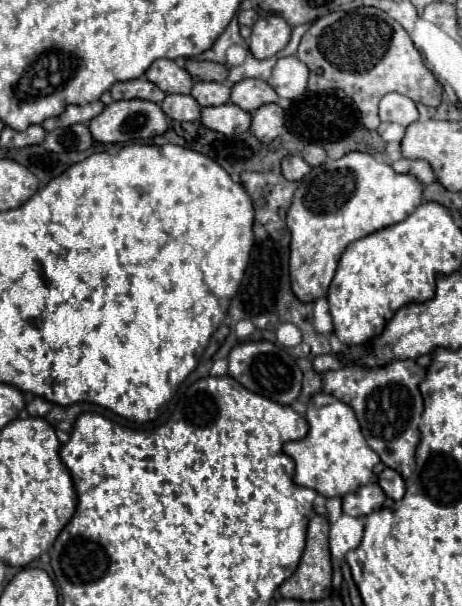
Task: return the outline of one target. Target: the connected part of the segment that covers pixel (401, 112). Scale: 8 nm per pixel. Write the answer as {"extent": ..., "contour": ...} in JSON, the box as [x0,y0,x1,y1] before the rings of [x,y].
{"extent":[379,93,419,127],"contour":[[[389,93],[379,103],[379,117],[381,121],[399,123],[407,127],[419,119],[419,111],[409,97],[399,95],[399,93]]]}

